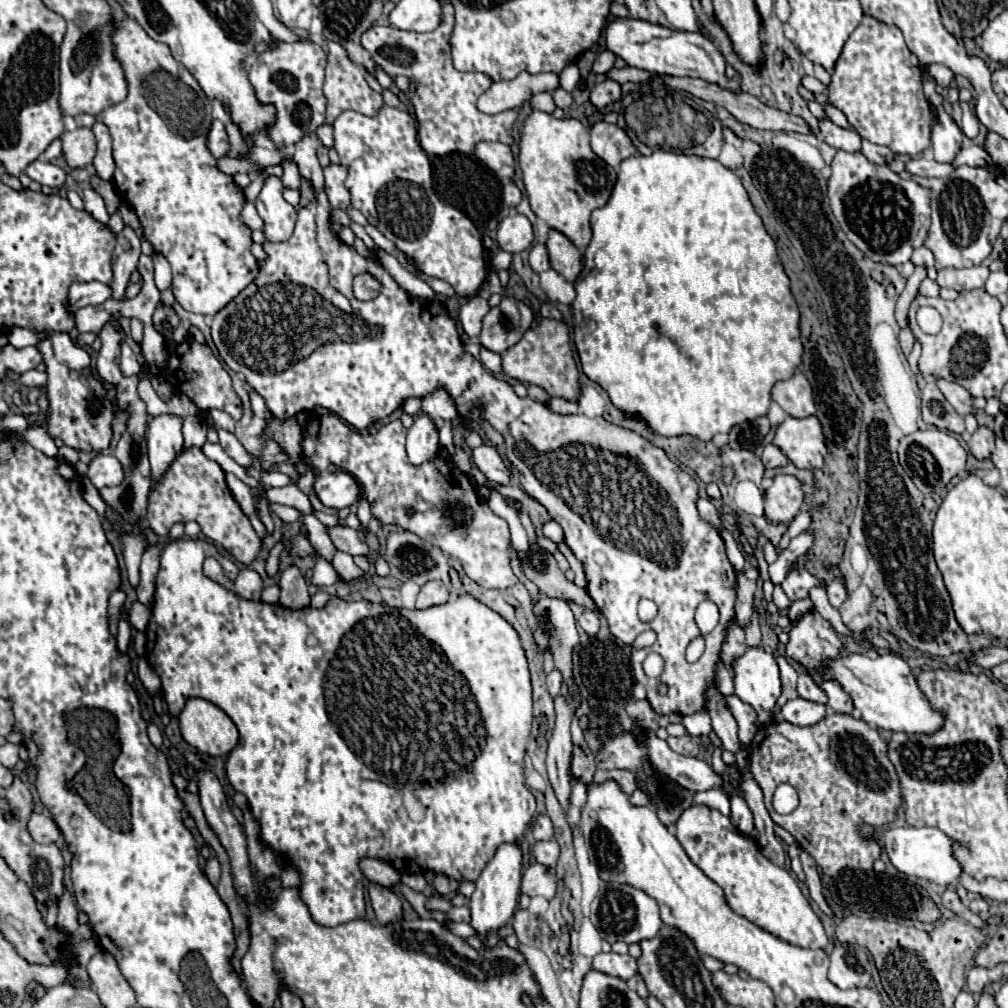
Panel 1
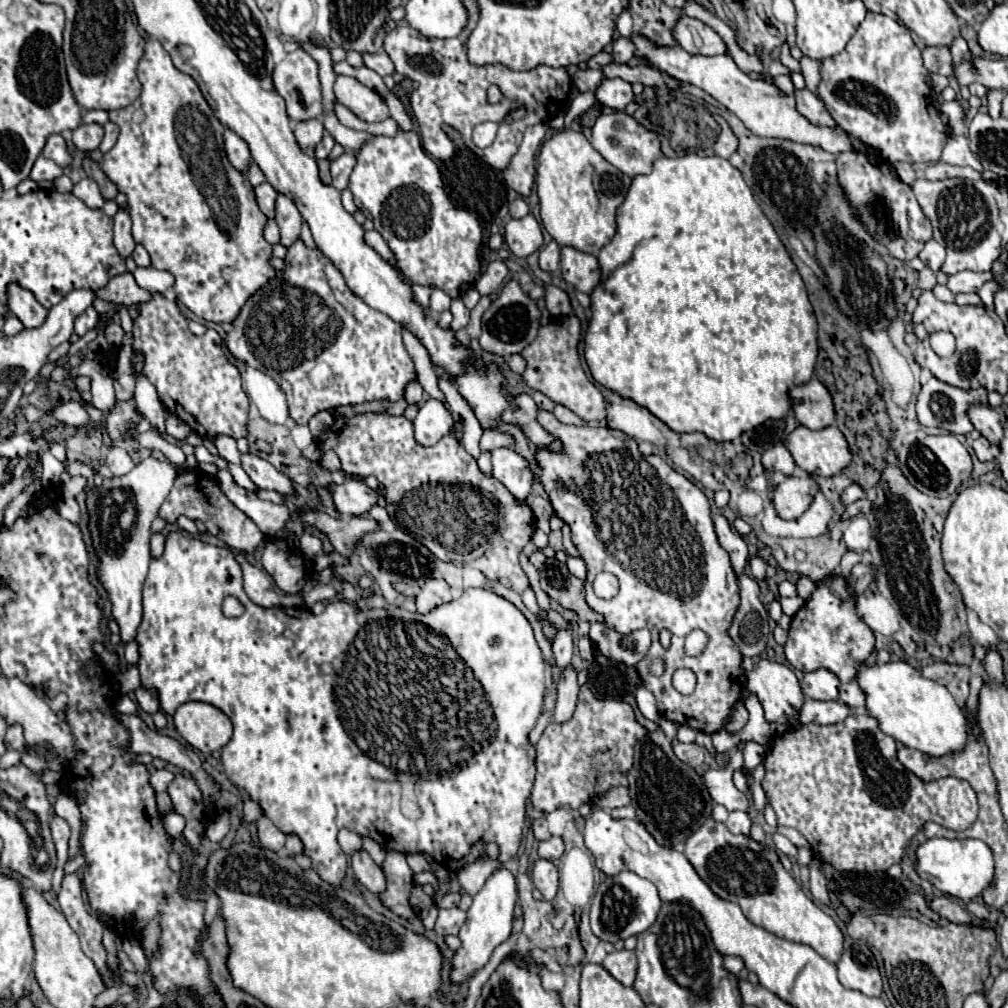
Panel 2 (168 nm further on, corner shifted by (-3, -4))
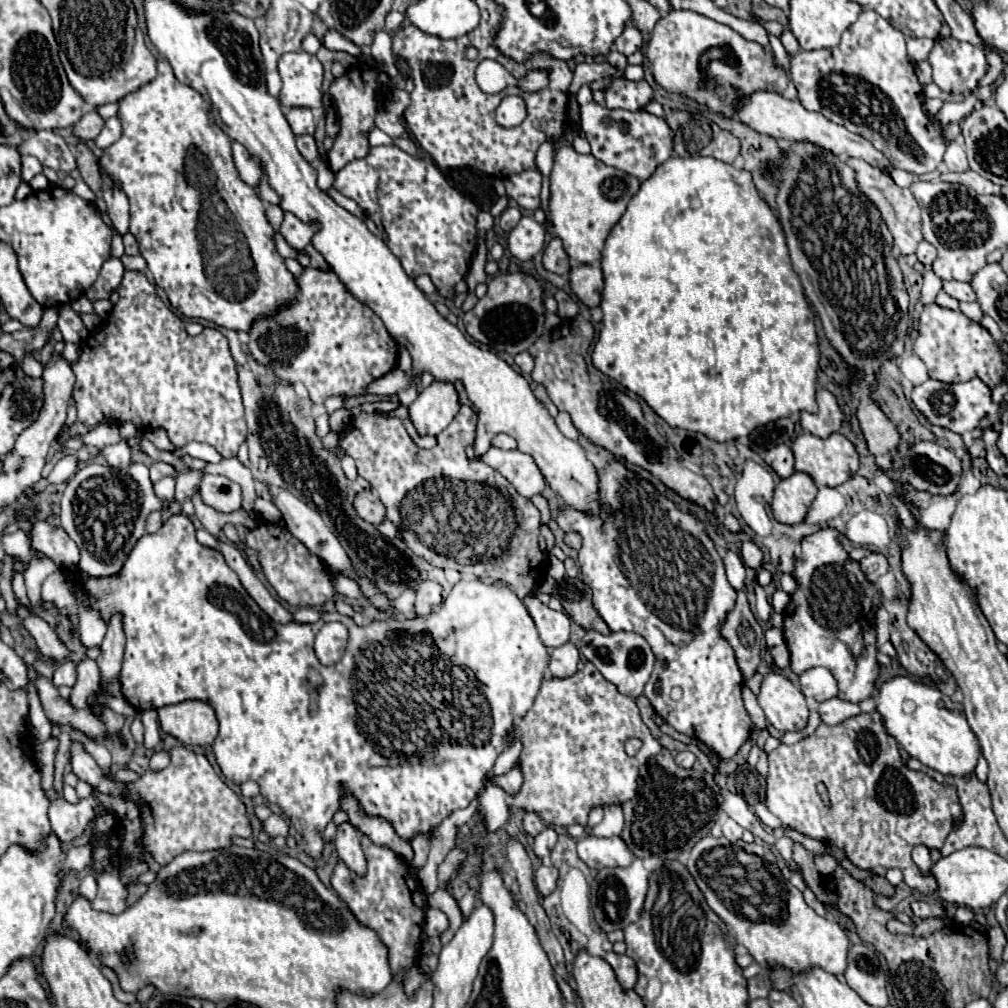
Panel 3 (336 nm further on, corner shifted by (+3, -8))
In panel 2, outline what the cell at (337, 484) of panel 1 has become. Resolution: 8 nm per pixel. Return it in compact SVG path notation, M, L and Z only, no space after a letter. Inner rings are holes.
M348 479L346 483L336 485L332 495L336 511L344 515L364 515L378 501L378 493L362 479Z

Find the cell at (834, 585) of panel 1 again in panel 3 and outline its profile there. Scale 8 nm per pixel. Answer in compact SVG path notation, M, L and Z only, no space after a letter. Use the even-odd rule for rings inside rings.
M870 553L870 555L866 555L866 557L860 561L860 567L862 567L866 579L878 581L878 579L888 571L888 561L886 561L884 555Z

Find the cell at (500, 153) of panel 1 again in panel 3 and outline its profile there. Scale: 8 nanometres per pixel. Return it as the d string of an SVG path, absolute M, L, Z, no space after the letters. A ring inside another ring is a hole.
M526 169L522 173L510 175L508 179L504 179L506 195L514 199L520 207L534 211L540 205L540 181L542 175L534 169Z

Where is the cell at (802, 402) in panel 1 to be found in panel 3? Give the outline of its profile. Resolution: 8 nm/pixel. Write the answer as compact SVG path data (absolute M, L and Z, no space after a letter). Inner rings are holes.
M818 387L816 391L816 403L818 403L818 413L804 411L800 417L800 425L804 431L810 431L812 435L826 439L830 433L840 429L844 415L834 395L822 387Z

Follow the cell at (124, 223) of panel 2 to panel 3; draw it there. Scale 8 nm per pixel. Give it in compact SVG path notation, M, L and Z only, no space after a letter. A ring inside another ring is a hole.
M114 187L114 189L104 189L102 197L108 205L108 217L112 219L112 225L118 231L118 235L128 233L128 221L130 221L128 211L130 209L128 209L126 195L118 187Z

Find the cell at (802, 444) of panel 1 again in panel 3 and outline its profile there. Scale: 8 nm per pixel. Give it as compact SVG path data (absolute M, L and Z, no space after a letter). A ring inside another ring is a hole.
M800 433L792 443L794 469L814 479L816 487L838 487L858 471L858 453L854 445L840 433L832 433L828 439L820 439L812 433Z

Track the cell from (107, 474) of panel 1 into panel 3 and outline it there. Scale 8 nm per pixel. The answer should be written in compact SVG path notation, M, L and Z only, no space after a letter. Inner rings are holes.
M116 443L116 445L108 445L102 449L102 455L106 459L106 463L114 469L122 469L130 465L130 447L128 443Z

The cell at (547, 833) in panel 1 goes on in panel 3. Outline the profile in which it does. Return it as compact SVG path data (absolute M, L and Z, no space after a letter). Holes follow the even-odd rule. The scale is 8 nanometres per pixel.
M526 813L524 815L524 831L530 837L536 837L542 829L544 829L544 823L542 823L542 819L538 815L534 815L534 813Z

